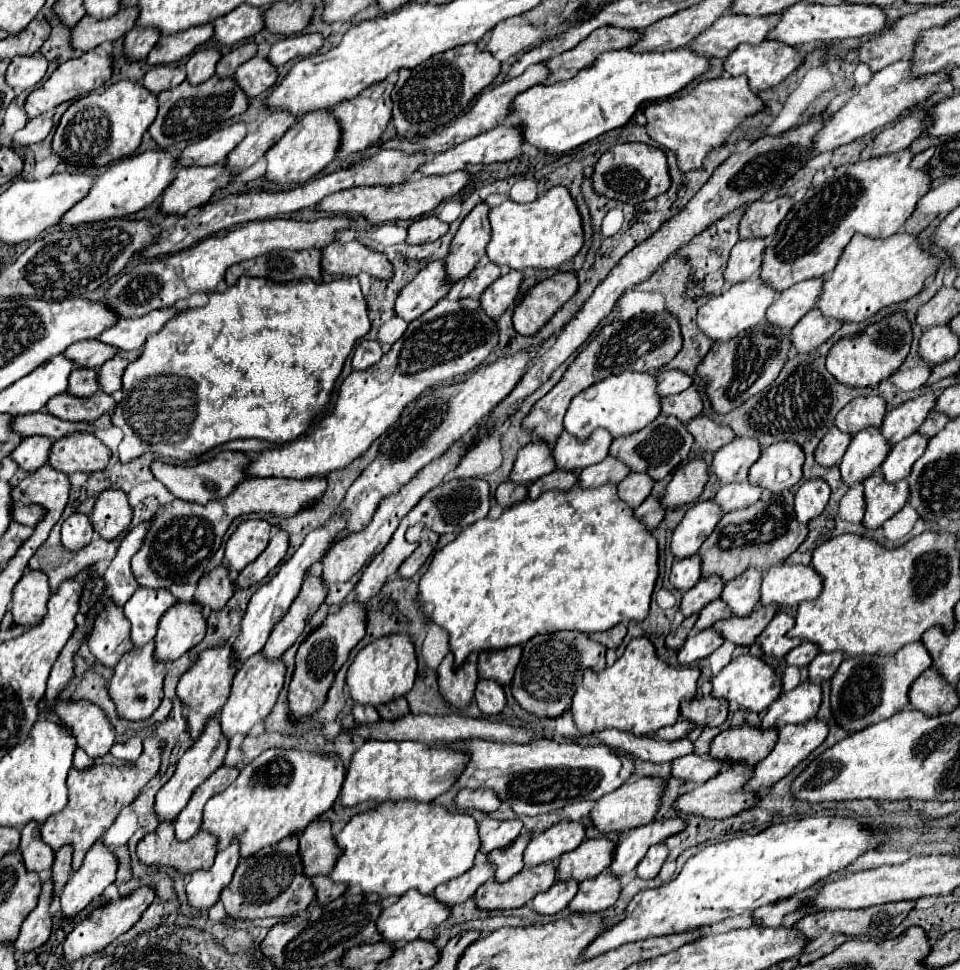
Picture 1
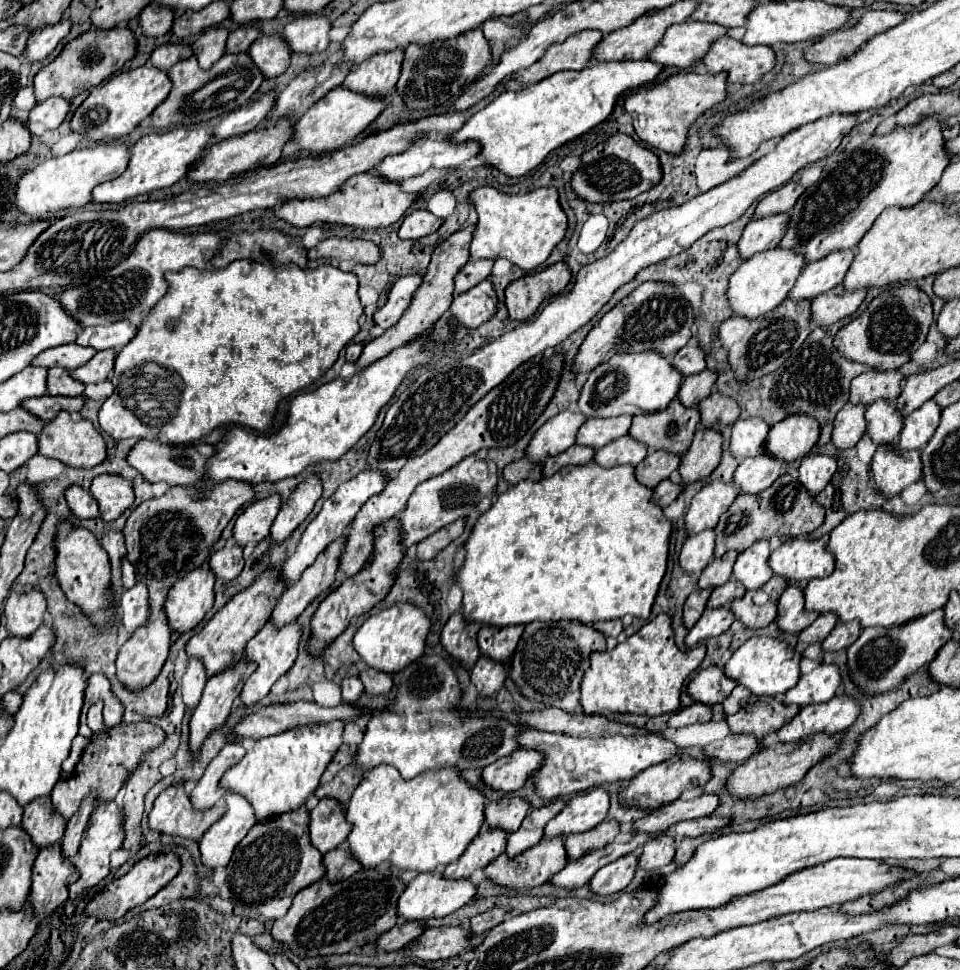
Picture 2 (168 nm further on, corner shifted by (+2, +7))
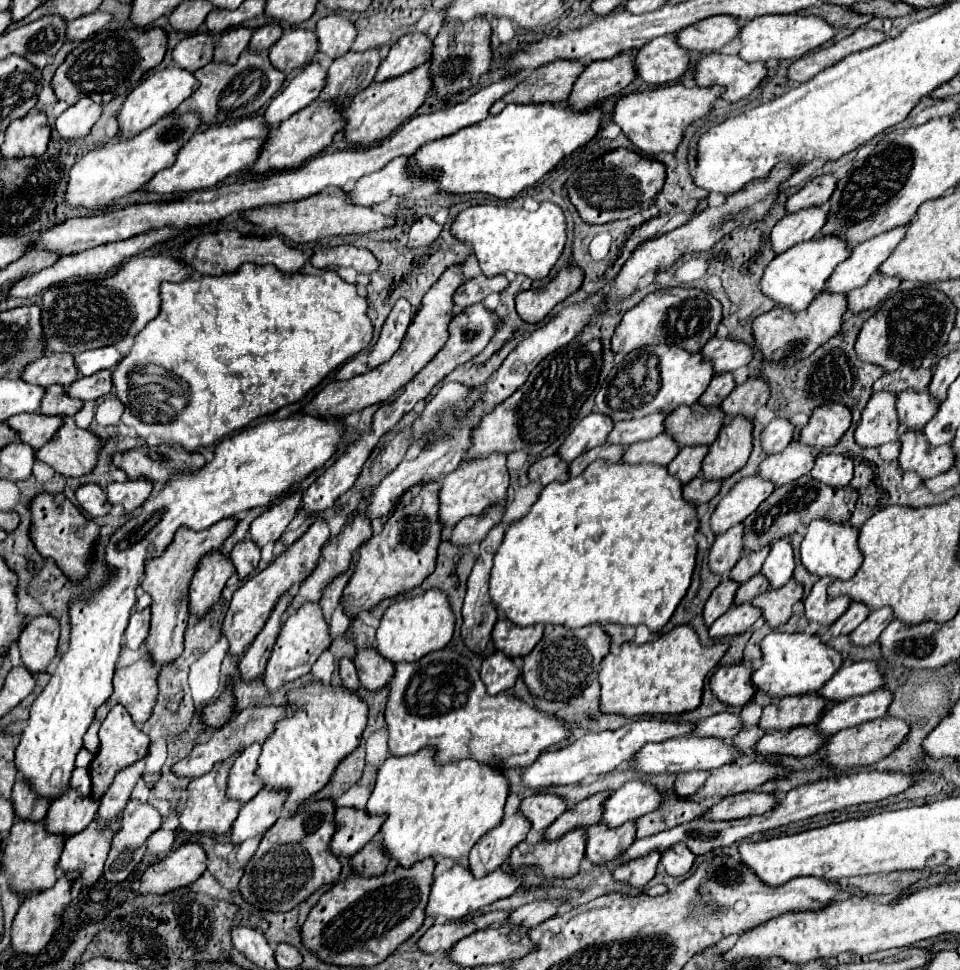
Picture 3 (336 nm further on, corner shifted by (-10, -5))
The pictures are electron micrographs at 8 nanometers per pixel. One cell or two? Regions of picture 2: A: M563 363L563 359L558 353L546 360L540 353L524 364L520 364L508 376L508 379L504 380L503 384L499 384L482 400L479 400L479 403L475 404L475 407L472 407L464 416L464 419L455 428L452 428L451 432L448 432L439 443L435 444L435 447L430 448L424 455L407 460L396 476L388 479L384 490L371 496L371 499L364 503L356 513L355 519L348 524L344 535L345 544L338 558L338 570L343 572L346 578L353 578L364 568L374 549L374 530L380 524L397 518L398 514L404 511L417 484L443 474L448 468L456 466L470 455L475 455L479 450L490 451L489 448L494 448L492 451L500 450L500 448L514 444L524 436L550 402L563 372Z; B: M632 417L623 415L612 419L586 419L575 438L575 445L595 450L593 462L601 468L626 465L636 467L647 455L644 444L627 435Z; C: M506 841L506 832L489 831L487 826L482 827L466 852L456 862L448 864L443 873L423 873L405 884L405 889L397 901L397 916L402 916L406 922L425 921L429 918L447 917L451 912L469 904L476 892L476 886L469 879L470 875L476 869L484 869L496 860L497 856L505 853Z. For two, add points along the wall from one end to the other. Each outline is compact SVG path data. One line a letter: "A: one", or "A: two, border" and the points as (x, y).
A: one
B: two, border (626, 435), (624, 434), (613, 439), (595, 451)
C: two, border (443, 873), (442, 875), (448, 879), (468, 879)

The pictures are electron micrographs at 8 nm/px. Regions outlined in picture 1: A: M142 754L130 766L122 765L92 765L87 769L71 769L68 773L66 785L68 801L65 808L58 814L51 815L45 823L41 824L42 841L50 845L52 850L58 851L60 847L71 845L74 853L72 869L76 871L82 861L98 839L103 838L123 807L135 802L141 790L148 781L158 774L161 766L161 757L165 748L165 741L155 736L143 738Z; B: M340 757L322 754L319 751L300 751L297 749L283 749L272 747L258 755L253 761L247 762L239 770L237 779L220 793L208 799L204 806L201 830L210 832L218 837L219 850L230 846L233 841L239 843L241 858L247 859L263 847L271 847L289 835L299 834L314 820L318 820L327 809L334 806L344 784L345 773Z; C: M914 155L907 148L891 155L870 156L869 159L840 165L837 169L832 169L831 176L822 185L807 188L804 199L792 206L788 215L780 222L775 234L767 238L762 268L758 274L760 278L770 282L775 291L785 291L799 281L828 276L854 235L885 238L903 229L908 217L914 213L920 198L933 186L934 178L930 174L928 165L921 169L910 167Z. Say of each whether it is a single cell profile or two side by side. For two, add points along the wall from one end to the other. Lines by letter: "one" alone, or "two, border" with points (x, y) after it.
A: one
B: one
C: one

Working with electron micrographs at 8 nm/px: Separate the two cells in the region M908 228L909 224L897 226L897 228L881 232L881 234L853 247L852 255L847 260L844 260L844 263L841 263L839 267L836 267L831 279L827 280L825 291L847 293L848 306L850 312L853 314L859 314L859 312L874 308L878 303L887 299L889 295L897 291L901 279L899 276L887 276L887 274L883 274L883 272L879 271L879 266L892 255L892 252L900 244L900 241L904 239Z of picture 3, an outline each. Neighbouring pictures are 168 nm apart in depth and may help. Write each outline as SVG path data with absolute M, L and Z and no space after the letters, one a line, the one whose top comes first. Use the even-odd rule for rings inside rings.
M909 224L897 226L853 247L852 255L836 267L831 279L827 280L825 291L847 293L866 284L892 255L908 228Z
M876 271L866 284L847 292L850 312L859 314L859 312L874 308L878 303L897 291L900 282L899 276L887 276L881 271Z

